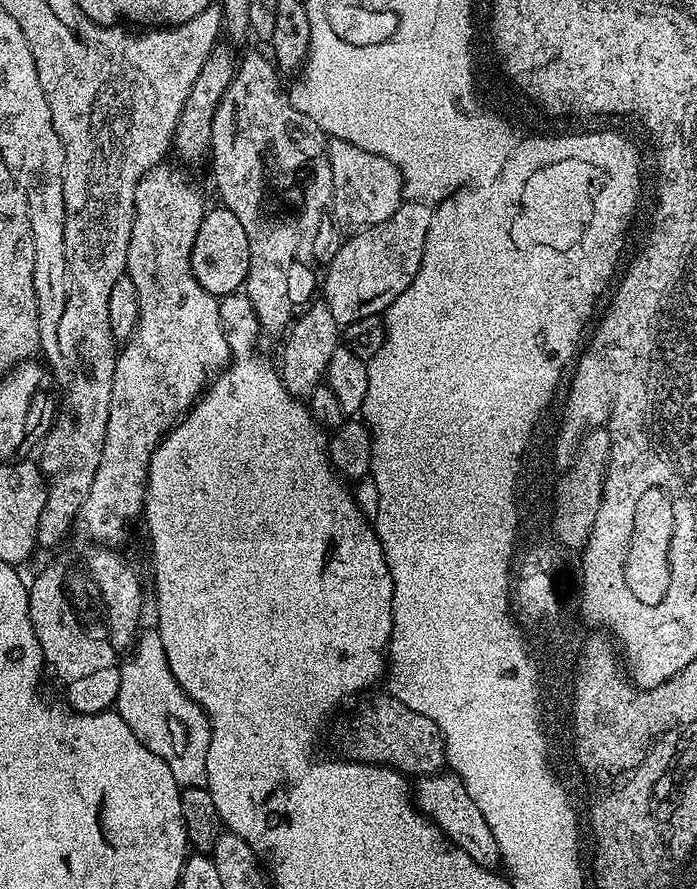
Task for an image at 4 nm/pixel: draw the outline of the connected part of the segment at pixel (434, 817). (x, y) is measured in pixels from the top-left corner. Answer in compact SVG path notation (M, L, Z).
M441 770L430 776L421 776L414 784L414 803L423 815L427 816L437 828L444 831L444 836L452 844L457 844L478 866L493 870L501 867L502 861L498 842L490 831L488 817L474 803L474 798L466 790L463 780L448 770Z

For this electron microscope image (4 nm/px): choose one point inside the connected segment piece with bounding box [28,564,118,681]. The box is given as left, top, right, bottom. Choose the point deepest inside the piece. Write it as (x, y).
(68, 650)

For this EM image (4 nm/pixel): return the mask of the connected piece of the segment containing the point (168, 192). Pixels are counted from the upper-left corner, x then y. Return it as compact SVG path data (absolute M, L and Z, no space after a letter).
M161 162L156 167L150 169L147 174L138 182L138 190L134 194L136 203L136 213L134 214L134 226L130 234L130 246L128 247L128 266L126 274L134 282L136 291L136 301L140 309L136 319L136 328L132 331L131 336L123 341L116 357L114 366L114 386L110 390L110 418L106 422L106 442L102 450L102 458L98 462L98 470L94 474L94 482L90 482L90 494L86 494L86 502L82 502L80 514L78 517L79 527L84 527L84 532L89 536L89 541L97 545L120 546L128 536L128 527L137 519L141 519L144 510L144 489L148 486L148 463L154 454L154 450L160 445L161 440L187 416L188 411L192 409L193 404L204 394L205 388L209 383L216 379L230 363L230 349L228 347L228 338L225 333L222 322L220 321L220 300L211 296L202 286L198 284L198 278L194 278L192 273L192 263L190 254L194 246L194 238L198 234L198 226L202 224L202 218L206 211L204 196L184 177L184 172L180 168L171 168L168 162Z

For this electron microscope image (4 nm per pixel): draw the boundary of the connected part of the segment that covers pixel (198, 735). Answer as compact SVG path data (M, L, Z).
M141 631L137 635L128 658L125 664L119 665L120 685L118 686L118 698L114 705L115 712L124 719L126 726L130 726L130 730L134 730L138 742L142 742L146 750L158 754L158 758L162 758L162 762L170 766L170 774L174 774L174 782L178 782L181 789L205 787L208 783L206 754L210 750L212 723L209 722L208 716L200 709L200 706L184 693L182 686L170 670L166 662L166 650L162 650L162 638L159 632Z

